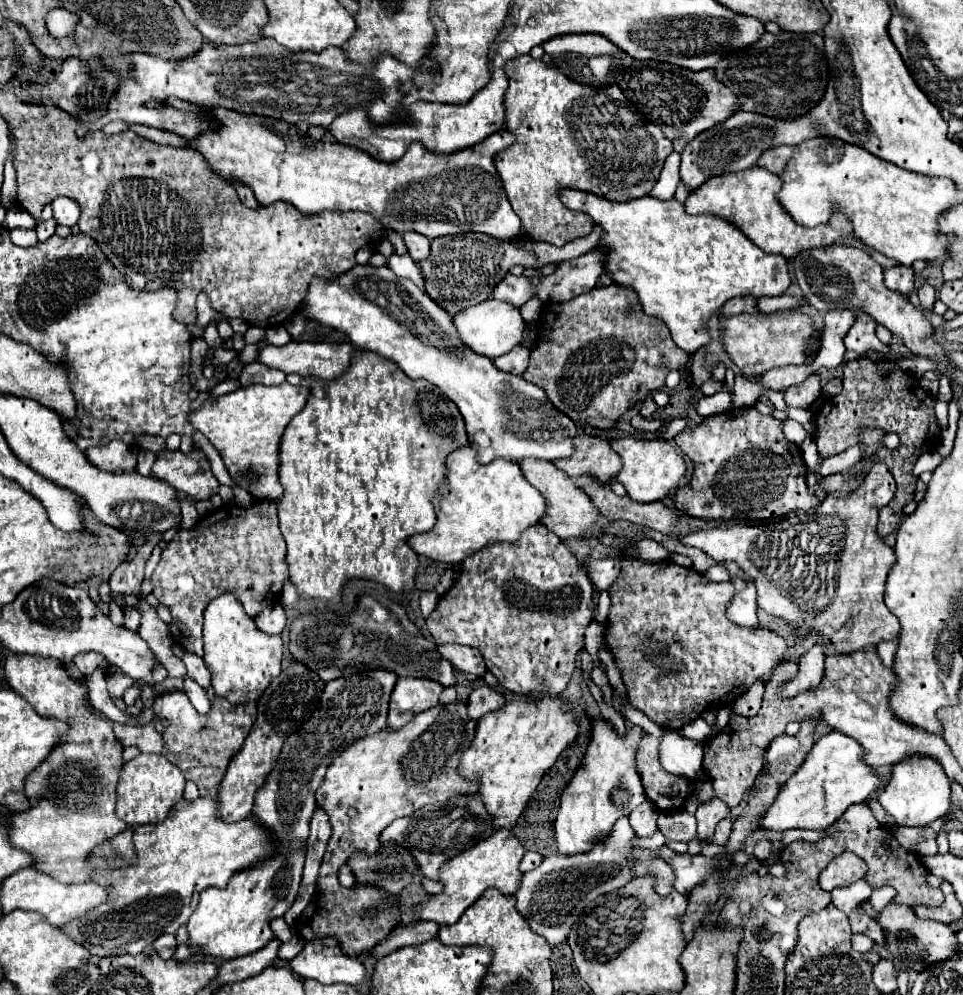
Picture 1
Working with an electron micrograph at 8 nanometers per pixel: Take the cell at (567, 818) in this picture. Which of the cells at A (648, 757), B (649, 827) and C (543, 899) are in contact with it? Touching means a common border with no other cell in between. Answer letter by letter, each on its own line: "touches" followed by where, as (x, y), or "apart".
A: touches (636, 767)
B: touches (635, 807)
C: touches (577, 853)

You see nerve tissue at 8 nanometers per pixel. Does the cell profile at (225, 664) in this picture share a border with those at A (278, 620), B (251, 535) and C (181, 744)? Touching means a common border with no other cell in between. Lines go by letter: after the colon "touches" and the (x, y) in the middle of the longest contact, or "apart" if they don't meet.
A: touches (263, 631)
B: touches (205, 609)
C: touches (232, 702)

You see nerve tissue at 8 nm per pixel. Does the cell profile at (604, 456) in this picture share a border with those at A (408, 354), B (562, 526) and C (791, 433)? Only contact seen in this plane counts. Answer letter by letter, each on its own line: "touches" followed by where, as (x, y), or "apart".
A: touches (572, 447)
B: touches (562, 470)
C: apart

